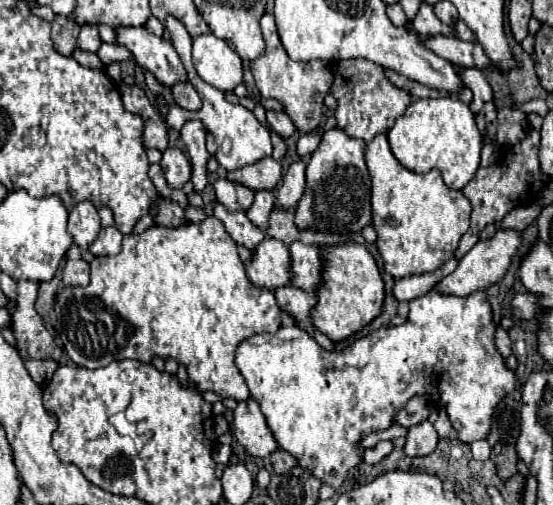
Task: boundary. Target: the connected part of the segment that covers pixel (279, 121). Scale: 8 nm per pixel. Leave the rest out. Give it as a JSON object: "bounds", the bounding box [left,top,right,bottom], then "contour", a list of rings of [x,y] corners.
{"bounds":[266,111,294,137],"contour":[[[266,111],[267,122],[270,123],[270,129],[276,131],[280,137],[290,137],[294,133],[294,123],[286,113],[276,113],[276,111]]]}

